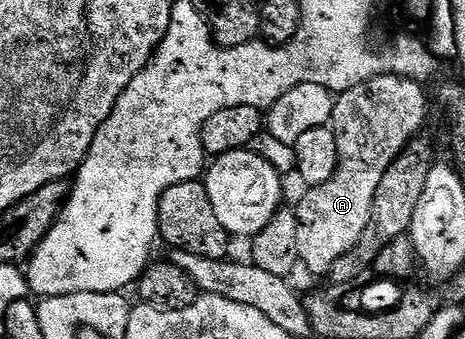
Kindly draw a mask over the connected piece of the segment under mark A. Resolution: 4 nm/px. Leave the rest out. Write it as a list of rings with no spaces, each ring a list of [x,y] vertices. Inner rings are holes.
[[[382,75],[337,95],[332,119],[338,149],[338,163],[334,175],[332,180],[324,184],[309,187],[305,191],[306,195],[299,200],[298,206],[296,205],[298,261],[303,267],[306,265],[312,273],[329,275],[332,264],[336,264],[336,260],[340,260],[344,252],[352,252],[360,236],[364,236],[364,228],[368,228],[372,212],[372,200],[376,196],[376,188],[380,188],[380,180],[384,180],[384,172],[388,172],[390,165],[406,151],[406,147],[421,135],[418,133],[426,122],[426,90],[427,87],[423,83],[413,82],[398,75]]]

